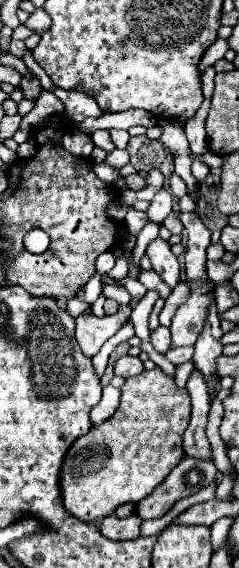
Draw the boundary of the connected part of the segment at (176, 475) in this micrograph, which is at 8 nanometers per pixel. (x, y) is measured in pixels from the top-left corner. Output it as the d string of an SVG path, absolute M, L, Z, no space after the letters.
M183 457L181 463L167 475L167 479L155 487L155 491L137 503L137 515L141 519L163 517L179 499L195 495L199 489L215 483L217 467L211 461Z

